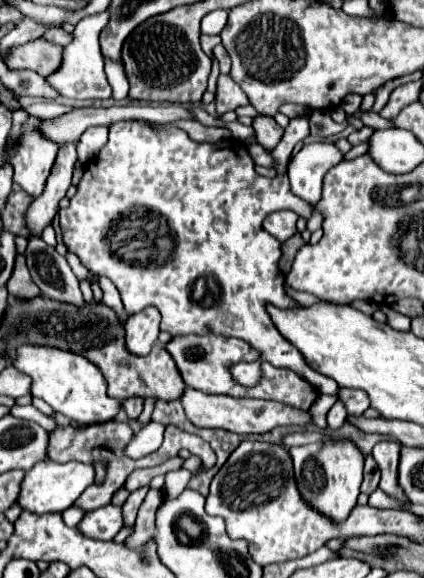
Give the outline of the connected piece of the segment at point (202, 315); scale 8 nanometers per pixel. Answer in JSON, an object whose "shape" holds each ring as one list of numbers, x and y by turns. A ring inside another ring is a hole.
{"shape":[[129,120,111,124,107,144,99,152,97,160,93,158,87,162,85,174,75,196,71,198,71,206,59,212,59,220,67,250,77,254,87,270,97,276,107,276,115,284,129,314,137,314,147,306,155,306,163,316,161,330,169,332,171,336,213,332,241,338,261,352,261,360,271,362,277,368,291,368,311,382,321,394,335,396,339,392,335,380,325,378,309,368,301,358,301,352,283,336,279,336,279,330,273,326,267,314,267,304,277,304,279,308,291,308,297,304,283,290,283,274,277,266,281,258,281,242,277,242,261,226,267,214,283,208,307,220,313,212,309,204,291,194,285,174,277,178,259,176,255,172,255,162,247,154,243,142,225,138,215,144,199,144,179,128,153,130,147,126,147,122],[133,208,149,208,149,212,157,212,157,216,165,216,169,220,169,228,173,228,177,244,173,248,173,256,163,266,149,264,149,268,141,268,137,264,125,264,109,252,109,242,105,240,109,224,113,224,113,220,121,220,121,216,129,216]]}

